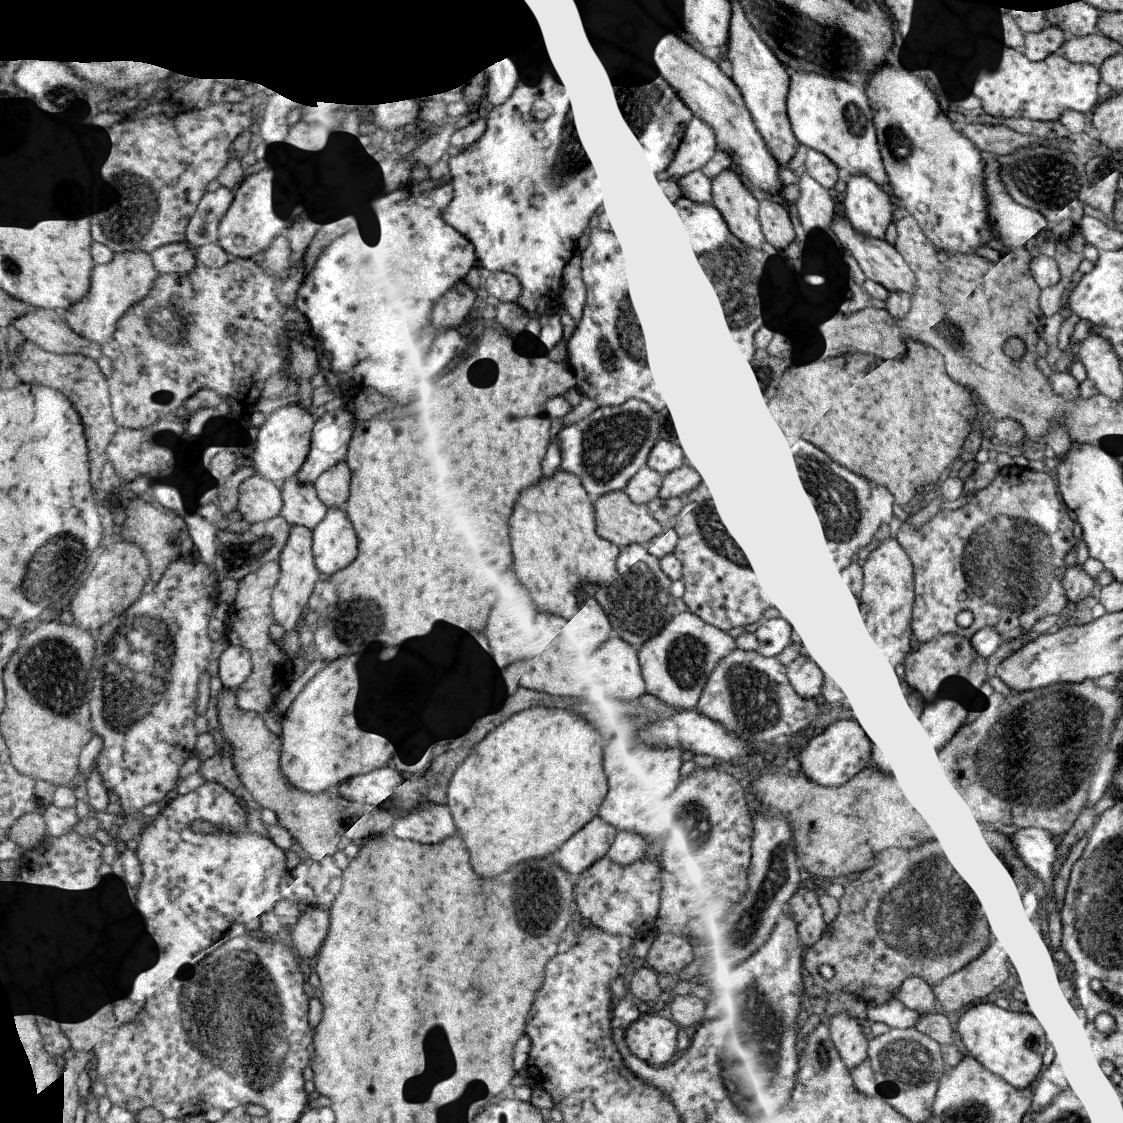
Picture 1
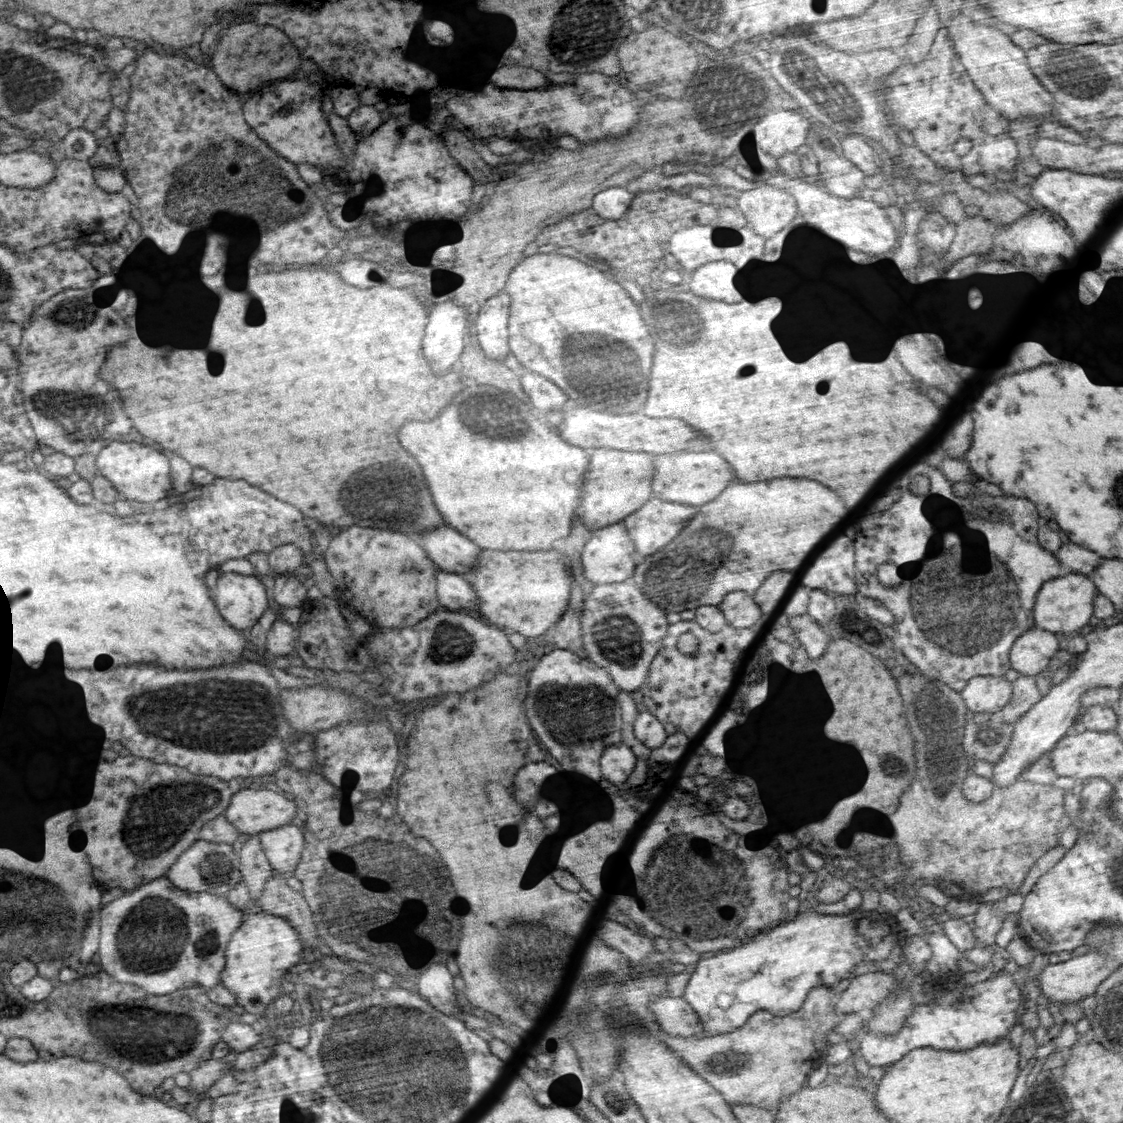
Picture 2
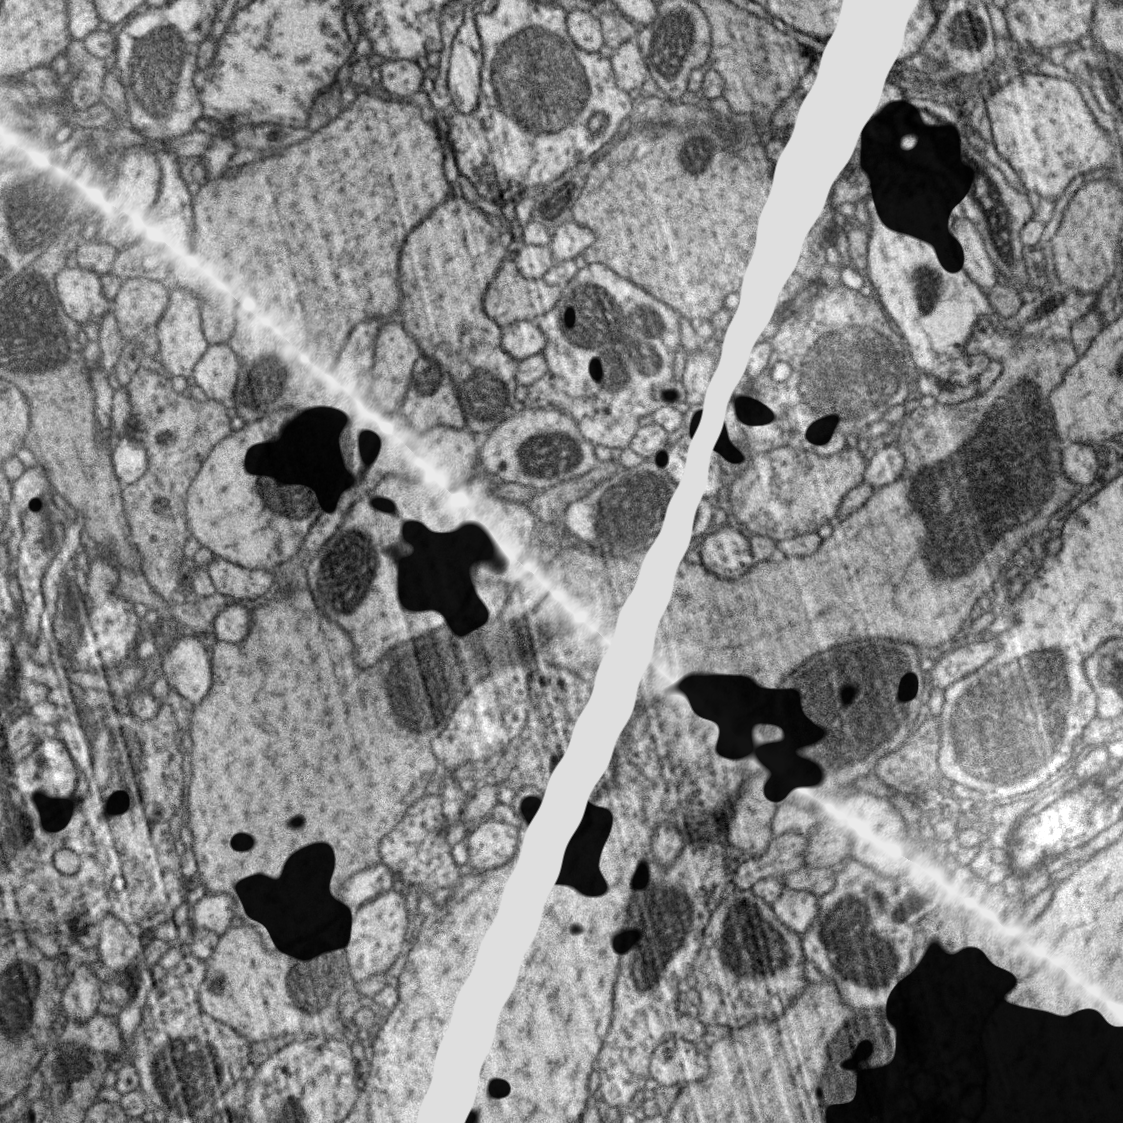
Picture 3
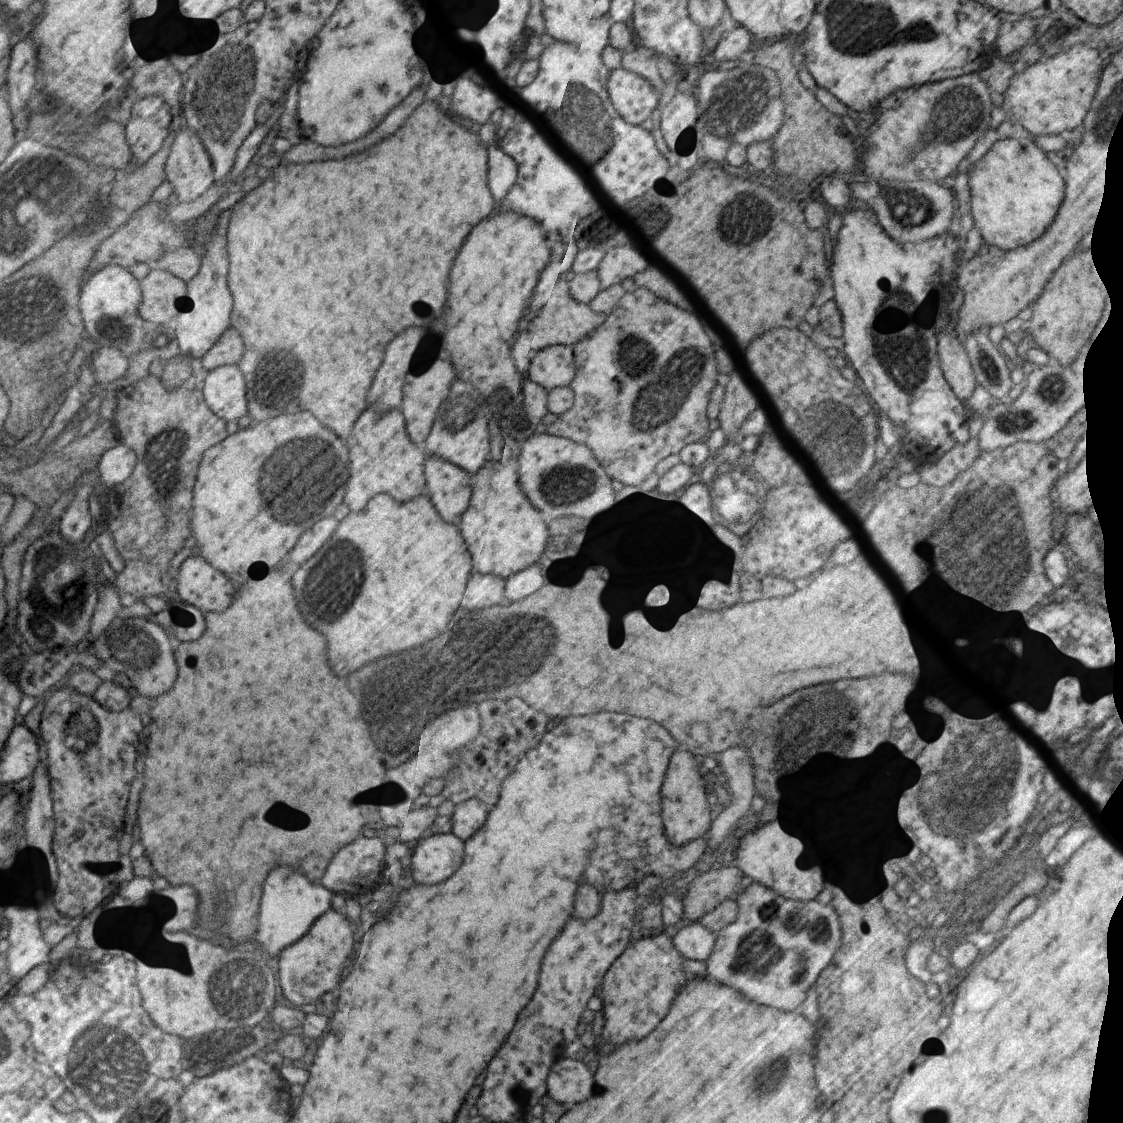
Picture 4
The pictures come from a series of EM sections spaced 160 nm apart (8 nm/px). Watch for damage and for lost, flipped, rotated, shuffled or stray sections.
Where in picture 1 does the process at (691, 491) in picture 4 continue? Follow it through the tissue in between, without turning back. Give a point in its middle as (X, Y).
(805, 679)

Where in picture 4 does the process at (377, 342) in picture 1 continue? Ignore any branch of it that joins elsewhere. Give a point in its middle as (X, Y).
(361, 67)

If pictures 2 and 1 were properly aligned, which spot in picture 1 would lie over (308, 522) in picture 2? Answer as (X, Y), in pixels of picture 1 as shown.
(573, 959)

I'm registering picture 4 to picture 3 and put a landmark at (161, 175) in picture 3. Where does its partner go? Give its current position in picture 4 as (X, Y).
(209, 189)

